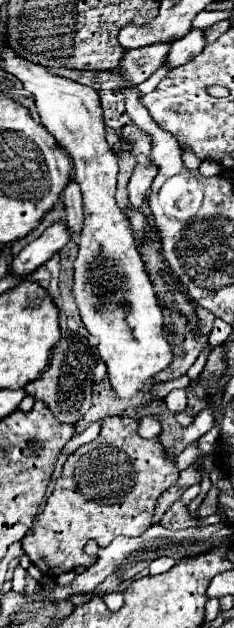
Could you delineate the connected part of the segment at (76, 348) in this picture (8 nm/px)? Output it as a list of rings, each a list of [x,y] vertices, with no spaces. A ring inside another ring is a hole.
[[[63,333],[63,339],[53,349],[53,357],[51,357],[47,371],[37,381],[29,383],[25,387],[25,393],[31,395],[33,399],[43,401],[59,423],[77,425],[87,413],[87,409],[91,407],[91,387],[93,387],[95,363],[97,363],[97,357],[85,337]]]

